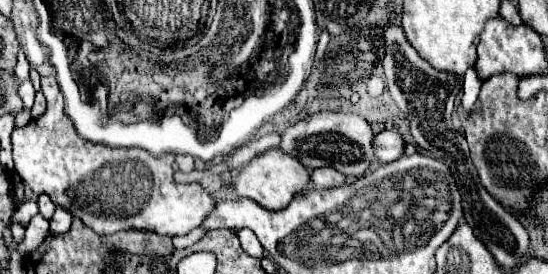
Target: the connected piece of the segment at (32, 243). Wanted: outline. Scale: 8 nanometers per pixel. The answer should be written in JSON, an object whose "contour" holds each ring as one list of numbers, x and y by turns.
{"contour":[[35,215,29,225,27,225,27,231,25,231,25,239,19,243,17,251,25,257,27,253,35,251,41,243,43,243,43,237,47,237,47,231,49,231,49,221,43,217,43,215]]}

